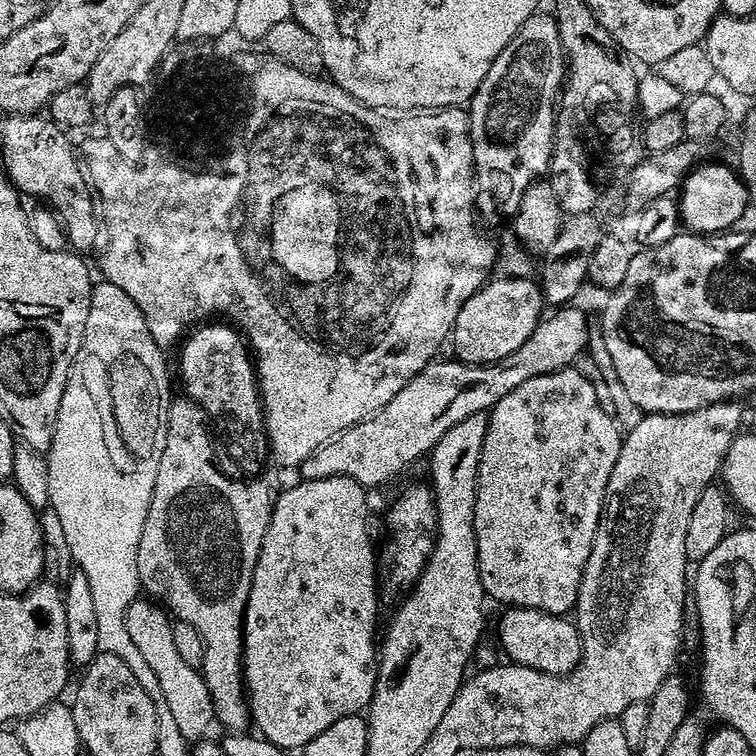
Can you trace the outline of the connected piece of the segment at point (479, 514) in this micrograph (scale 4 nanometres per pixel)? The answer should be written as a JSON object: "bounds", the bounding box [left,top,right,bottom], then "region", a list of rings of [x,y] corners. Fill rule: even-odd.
{"bounds":[474,366,622,616],"region":[[[569,366],[562,369],[560,372],[551,372],[550,374],[542,374],[541,376],[529,378],[527,382],[522,382],[522,386],[517,386],[515,390],[510,390],[510,394],[506,394],[506,398],[502,398],[490,409],[488,412],[486,442],[482,446],[482,458],[478,466],[478,486],[476,487],[476,501],[474,502],[474,534],[476,535],[476,545],[478,546],[478,574],[480,575],[480,581],[482,582],[485,593],[487,593],[491,599],[493,596],[494,599],[501,600],[501,605],[515,606],[517,608],[533,608],[534,610],[548,612],[551,616],[564,616],[565,614],[571,613],[576,607],[576,599],[578,598],[578,590],[580,589],[580,579],[584,573],[584,563],[590,558],[590,550],[594,546],[594,534],[600,525],[600,516],[604,513],[604,495],[606,494],[606,486],[610,482],[610,470],[614,470],[614,462],[618,462],[618,450],[620,449],[620,441],[622,439],[622,428],[618,423],[617,417],[613,415],[607,407],[604,409],[603,406],[600,405],[601,393],[598,391],[598,388],[598,393],[596,393],[595,386],[592,385],[578,369],[579,367]]]}

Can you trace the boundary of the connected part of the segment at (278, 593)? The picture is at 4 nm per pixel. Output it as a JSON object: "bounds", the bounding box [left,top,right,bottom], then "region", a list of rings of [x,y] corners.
{"bounds":[244,476,378,750],"region":[[[345,476],[300,480],[293,488],[285,487],[272,507],[270,526],[264,535],[262,550],[254,566],[254,578],[250,582],[250,594],[244,607],[244,681],[250,703],[250,720],[255,731],[281,750],[303,750],[326,726],[338,722],[338,718],[355,716],[367,709],[372,701],[378,667],[378,628],[376,632],[376,596],[378,600],[378,556],[368,537],[368,496],[363,484]]]}

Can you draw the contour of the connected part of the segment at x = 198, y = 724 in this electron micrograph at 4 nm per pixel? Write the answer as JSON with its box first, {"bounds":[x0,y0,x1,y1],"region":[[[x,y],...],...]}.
{"bounds":[125,598,215,742],"region":[[[146,598],[135,599],[128,607],[125,616],[128,634],[146,663],[157,675],[162,693],[164,693],[164,700],[180,729],[180,734],[188,742],[196,742],[205,737],[203,735],[215,721],[213,698],[203,675],[197,669],[187,666],[186,662],[179,657],[171,621],[169,613],[161,605]]]}

